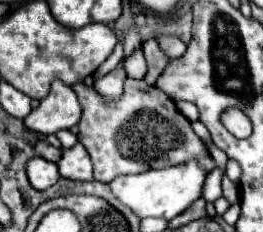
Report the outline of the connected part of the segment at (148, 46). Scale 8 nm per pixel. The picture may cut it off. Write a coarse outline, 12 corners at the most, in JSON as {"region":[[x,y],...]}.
{"region":[[155,38],[143,42],[147,74],[153,84],[169,58],[159,50]]}

